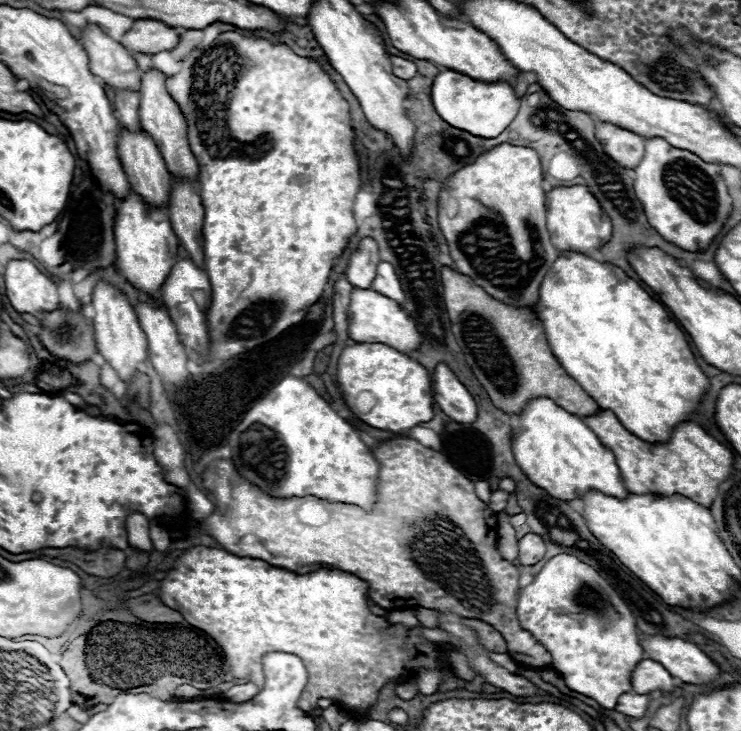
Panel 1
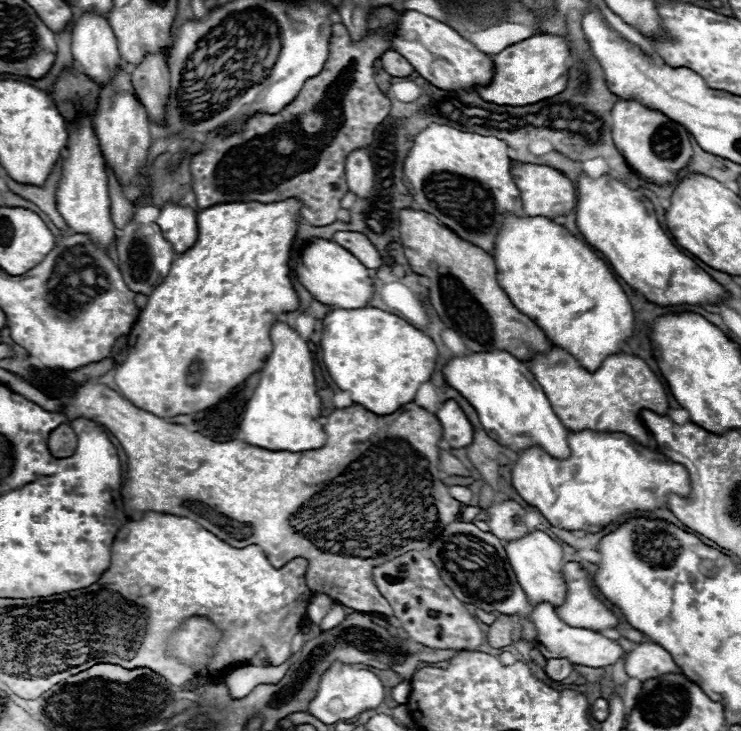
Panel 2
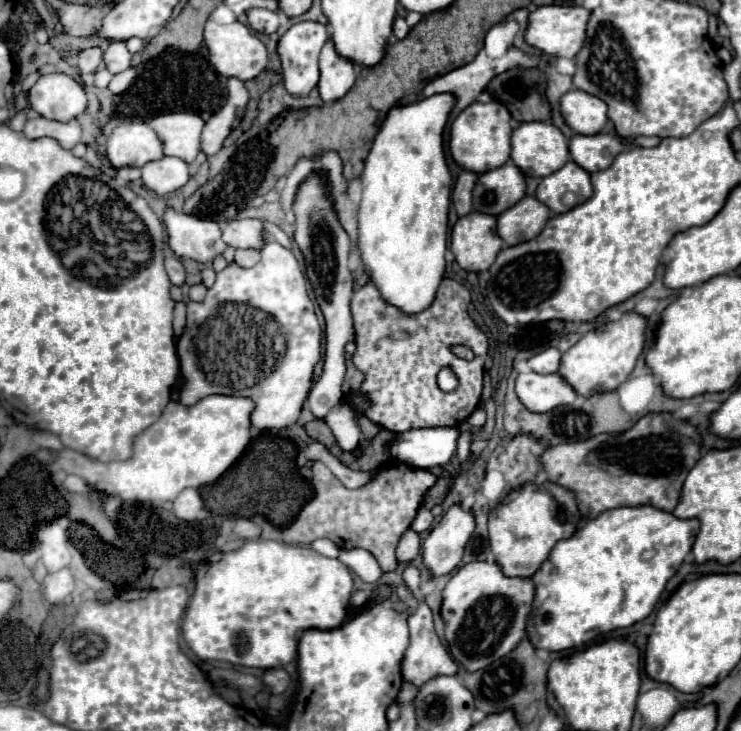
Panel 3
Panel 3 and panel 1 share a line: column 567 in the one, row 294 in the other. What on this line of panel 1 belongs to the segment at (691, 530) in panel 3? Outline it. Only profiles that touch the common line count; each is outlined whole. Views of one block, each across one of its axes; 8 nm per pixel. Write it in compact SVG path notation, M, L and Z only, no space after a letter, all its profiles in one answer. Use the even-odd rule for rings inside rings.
M572 252L568 256L560 254L558 260L553 263L552 268L540 285L536 316L542 320L548 344L550 344L552 352L556 354L558 362L564 366L564 370L568 370L568 374L572 374L572 378L576 378L576 382L580 382L580 386L584 386L584 390L588 390L588 394L592 394L592 398L596 398L596 404L602 410L612 410L618 416L618 420L624 424L624 428L632 430L632 434L636 434L638 438L644 438L644 442L650 442L650 444L652 442L668 442L668 438L672 436L672 426L676 426L676 422L690 420L692 414L696 412L698 404L702 402L704 394L710 390L710 380L702 372L702 368L696 364L696 358L692 354L692 346L690 346L690 342L688 342L686 332L682 330L682 326L636 280L632 280L630 276L626 276L626 272L622 272L614 264L600 264L600 262L596 262L596 260L580 254L580 252Z

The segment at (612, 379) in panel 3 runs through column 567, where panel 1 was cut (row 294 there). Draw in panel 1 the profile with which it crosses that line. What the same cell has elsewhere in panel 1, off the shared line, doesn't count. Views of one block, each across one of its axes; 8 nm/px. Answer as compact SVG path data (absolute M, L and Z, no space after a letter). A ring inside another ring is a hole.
M352 290L350 310L348 310L348 334L356 342L384 342L402 354L410 354L420 346L420 332L416 330L414 318L400 308L394 300L374 292L374 290Z

